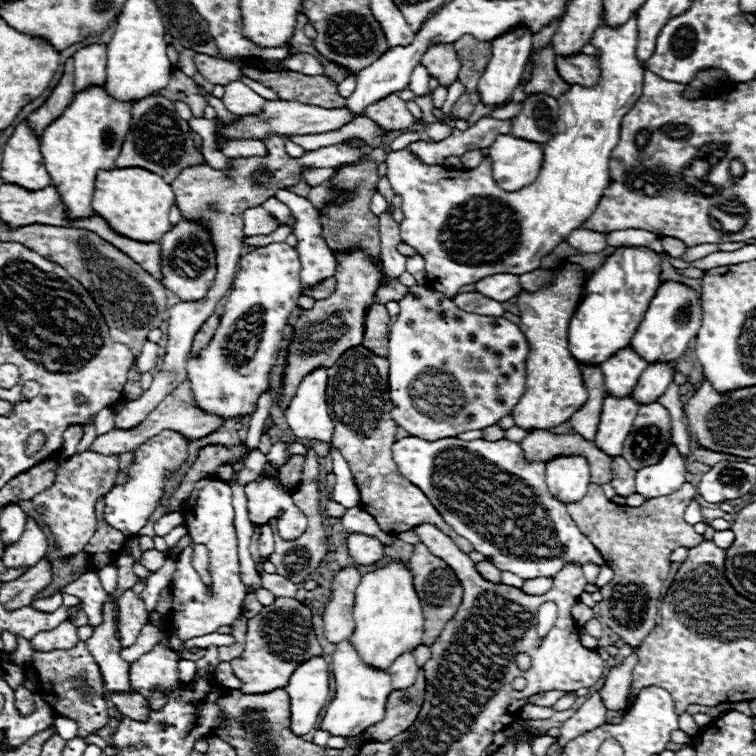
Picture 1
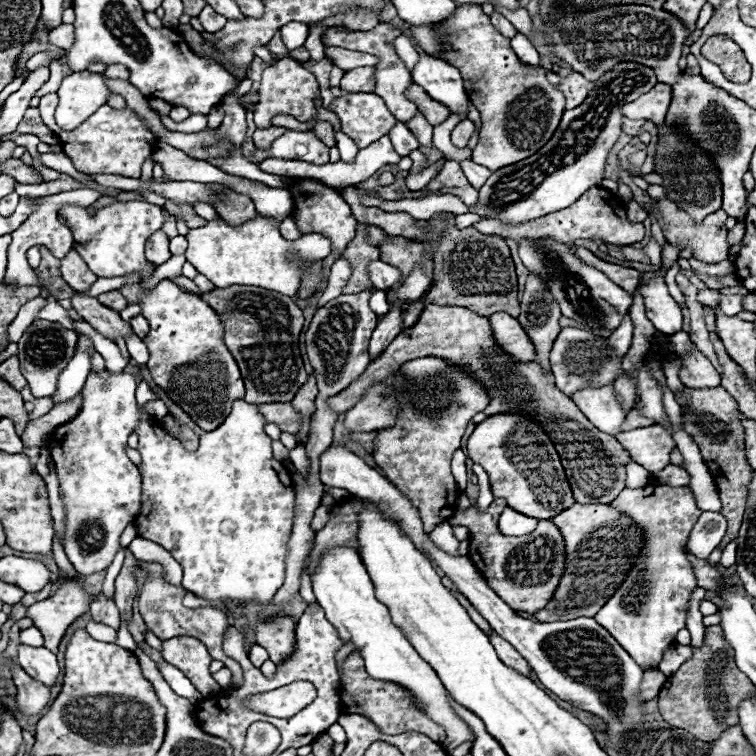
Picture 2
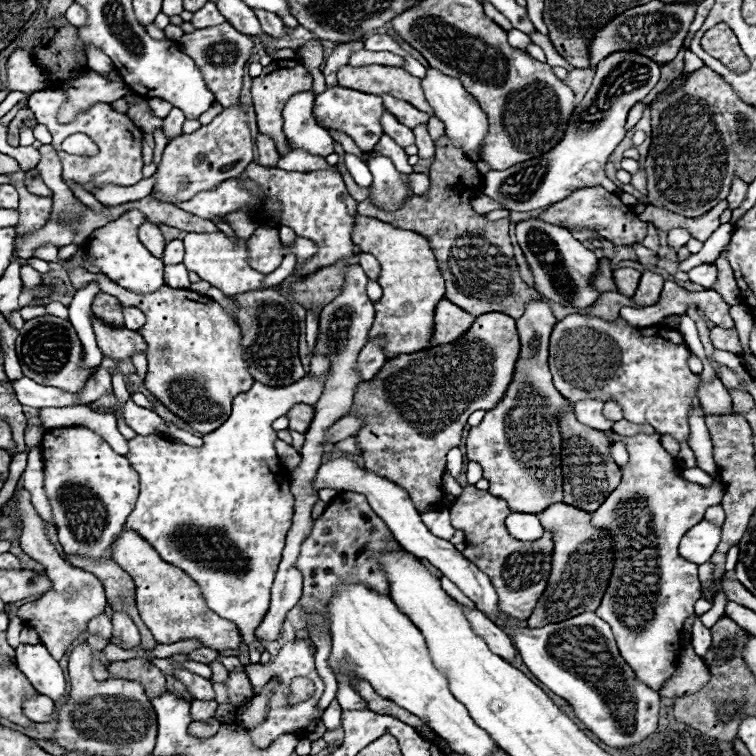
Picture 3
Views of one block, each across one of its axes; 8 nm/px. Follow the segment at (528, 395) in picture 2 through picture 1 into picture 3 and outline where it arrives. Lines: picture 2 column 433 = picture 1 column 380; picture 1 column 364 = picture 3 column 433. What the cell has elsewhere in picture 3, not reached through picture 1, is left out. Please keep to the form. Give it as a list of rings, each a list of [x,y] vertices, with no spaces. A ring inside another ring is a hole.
[[[440,300],[436,306],[436,314],[434,314],[434,332],[426,348],[456,342],[472,328],[474,322],[476,318],[460,310],[456,304],[448,300]]]

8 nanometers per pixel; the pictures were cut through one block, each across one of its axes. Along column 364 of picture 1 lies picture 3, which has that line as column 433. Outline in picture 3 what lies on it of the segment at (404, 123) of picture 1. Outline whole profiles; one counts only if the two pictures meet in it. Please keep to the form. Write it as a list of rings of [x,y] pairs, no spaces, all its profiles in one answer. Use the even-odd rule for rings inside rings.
[[[378,64],[360,68],[344,66],[342,70],[338,70],[338,84],[369,94],[396,94],[396,98],[404,98],[406,102],[412,102],[412,106],[416,106],[418,110],[434,116],[432,106],[424,98],[420,78],[410,76],[402,68]]]

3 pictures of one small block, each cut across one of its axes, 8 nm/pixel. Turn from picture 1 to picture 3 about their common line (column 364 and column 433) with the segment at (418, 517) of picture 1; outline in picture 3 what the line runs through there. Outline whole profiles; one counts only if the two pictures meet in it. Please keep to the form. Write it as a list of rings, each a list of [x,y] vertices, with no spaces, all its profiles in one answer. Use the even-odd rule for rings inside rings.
[[[488,312],[488,314],[482,314],[476,318],[474,326],[470,328],[470,332],[460,338],[460,342],[454,342],[454,344],[448,344],[448,346],[436,346],[436,348],[428,348],[428,350],[420,350],[420,352],[414,352],[414,354],[400,354],[392,360],[388,360],[374,382],[362,382],[358,388],[356,388],[356,394],[354,394],[354,406],[350,408],[348,414],[358,414],[366,420],[366,426],[356,434],[358,438],[358,446],[362,450],[362,456],[364,456],[364,462],[366,462],[366,470],[372,470],[384,478],[388,478],[390,482],[396,482],[398,486],[402,486],[404,490],[408,490],[412,502],[416,504],[416,508],[420,512],[432,512],[432,510],[442,510],[444,508],[444,502],[446,502],[446,494],[442,490],[442,476],[444,476],[444,470],[446,470],[446,452],[454,446],[460,444],[462,440],[462,430],[466,426],[466,420],[472,412],[476,410],[492,410],[492,406],[496,406],[500,402],[500,398],[504,396],[504,392],[508,390],[508,384],[512,382],[512,376],[514,376],[514,368],[516,368],[516,362],[518,362],[518,354],[520,354],[520,338],[518,338],[518,330],[516,330],[516,322],[512,318],[508,318],[506,314],[500,314],[500,312]]]

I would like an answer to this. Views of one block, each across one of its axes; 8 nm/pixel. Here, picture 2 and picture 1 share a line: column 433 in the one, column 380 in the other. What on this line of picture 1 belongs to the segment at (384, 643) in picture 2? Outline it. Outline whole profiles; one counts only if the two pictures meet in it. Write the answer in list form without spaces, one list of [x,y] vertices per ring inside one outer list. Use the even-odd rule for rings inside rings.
[[[344,640],[336,644],[336,652],[332,656],[332,674],[336,682],[336,694],[326,706],[320,724],[322,730],[328,730],[334,736],[350,736],[364,732],[370,724],[382,720],[386,698],[392,692],[388,670],[376,670],[372,666],[366,666],[354,650],[354,646],[348,640]]]

